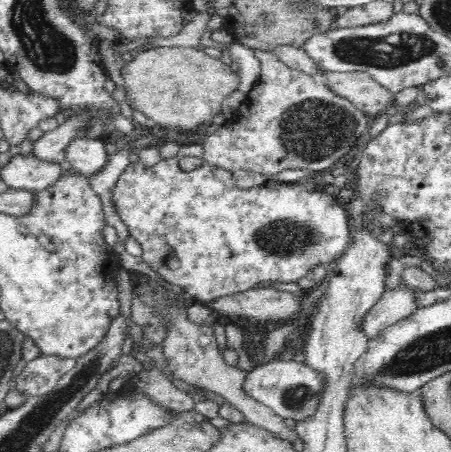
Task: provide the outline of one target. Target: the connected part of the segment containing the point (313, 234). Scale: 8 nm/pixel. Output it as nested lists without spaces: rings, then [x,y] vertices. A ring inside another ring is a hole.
[[[189,144],[180,145],[176,156],[160,160],[158,164],[154,164],[152,168],[144,168],[137,162],[130,163],[126,170],[120,175],[114,192],[112,192],[112,201],[114,201],[115,211],[129,230],[129,235],[141,245],[143,250],[142,260],[160,276],[170,282],[170,284],[183,288],[186,297],[195,302],[205,303],[224,298],[224,296],[232,296],[232,294],[244,292],[245,290],[256,287],[259,282],[298,282],[300,278],[310,275],[310,272],[316,266],[331,266],[339,259],[353,241],[353,227],[348,213],[348,202],[338,199],[336,194],[326,186],[321,186],[314,176],[304,177],[296,182],[280,182],[272,178],[266,180],[261,186],[242,189],[234,184],[230,170],[224,167],[214,166],[212,163],[203,160],[200,166],[193,170],[184,171],[180,167],[180,160],[184,156],[198,156],[203,158],[203,145]]]

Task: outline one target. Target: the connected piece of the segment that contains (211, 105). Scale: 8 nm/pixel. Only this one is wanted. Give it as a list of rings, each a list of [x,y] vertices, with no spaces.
[[[157,47],[140,50],[130,62],[121,69],[124,79],[124,88],[130,106],[142,111],[154,124],[168,131],[188,131],[194,129],[206,120],[212,120],[220,115],[222,105],[230,94],[234,94],[240,88],[240,72],[232,72],[228,64],[224,64],[220,58],[213,58],[196,47]]]

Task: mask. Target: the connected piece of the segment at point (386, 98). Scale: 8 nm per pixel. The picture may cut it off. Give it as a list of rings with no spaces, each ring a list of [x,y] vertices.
[[[322,71],[318,76],[321,82],[338,96],[347,98],[356,108],[359,108],[367,115],[376,118],[384,113],[392,103],[392,93],[378,84],[367,72],[330,72]]]

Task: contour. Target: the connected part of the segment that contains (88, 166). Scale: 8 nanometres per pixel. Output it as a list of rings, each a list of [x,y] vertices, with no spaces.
[[[76,138],[66,152],[65,161],[78,175],[92,178],[94,174],[102,172],[108,164],[109,154],[106,152],[105,139],[94,138],[84,140]]]

